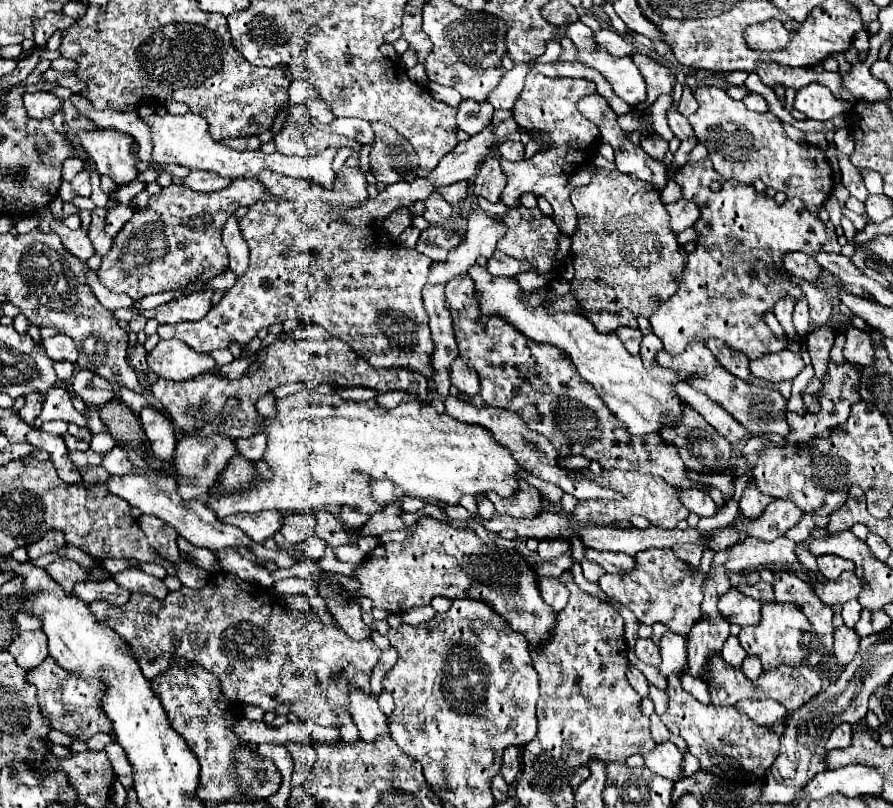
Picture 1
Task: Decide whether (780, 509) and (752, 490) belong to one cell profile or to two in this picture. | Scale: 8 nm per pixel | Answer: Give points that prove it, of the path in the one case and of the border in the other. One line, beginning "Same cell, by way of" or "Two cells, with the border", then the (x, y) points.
Two cells, with the border (741, 518), (750, 520), (757, 519), (760, 515), (766, 513), (767, 506), (770, 505), (770, 503), (773, 502), (774, 499)

